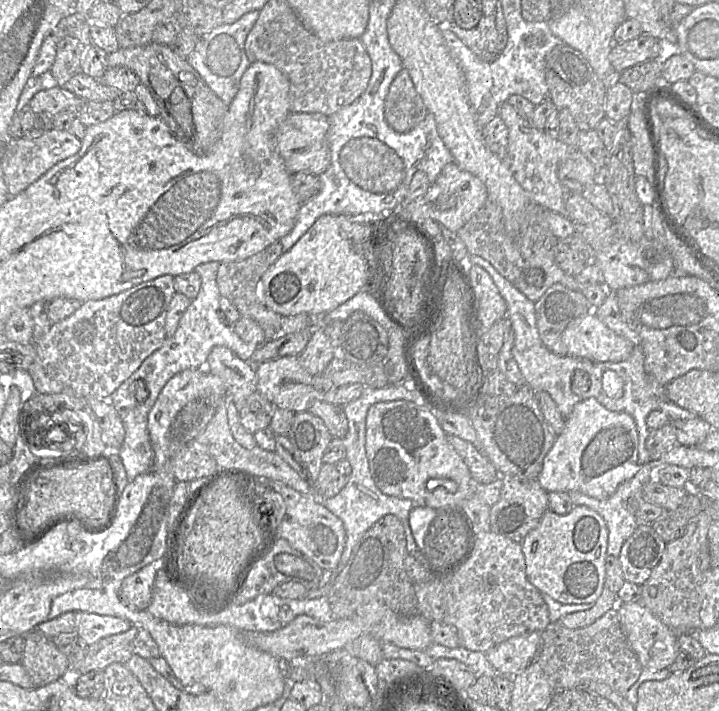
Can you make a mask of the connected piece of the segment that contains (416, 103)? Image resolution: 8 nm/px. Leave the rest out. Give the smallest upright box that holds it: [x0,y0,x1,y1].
[384,69,428,132]

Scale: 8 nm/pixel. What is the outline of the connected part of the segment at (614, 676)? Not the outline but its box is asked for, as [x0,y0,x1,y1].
[535,607,643,694]

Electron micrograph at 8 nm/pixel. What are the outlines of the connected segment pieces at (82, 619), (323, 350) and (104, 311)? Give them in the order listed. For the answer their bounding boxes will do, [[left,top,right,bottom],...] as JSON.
[[75,612,132,645],[299,330,335,375],[27,274,175,400]]

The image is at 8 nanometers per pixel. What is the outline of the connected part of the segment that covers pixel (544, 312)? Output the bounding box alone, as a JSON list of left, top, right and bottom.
[535,284,592,356]

